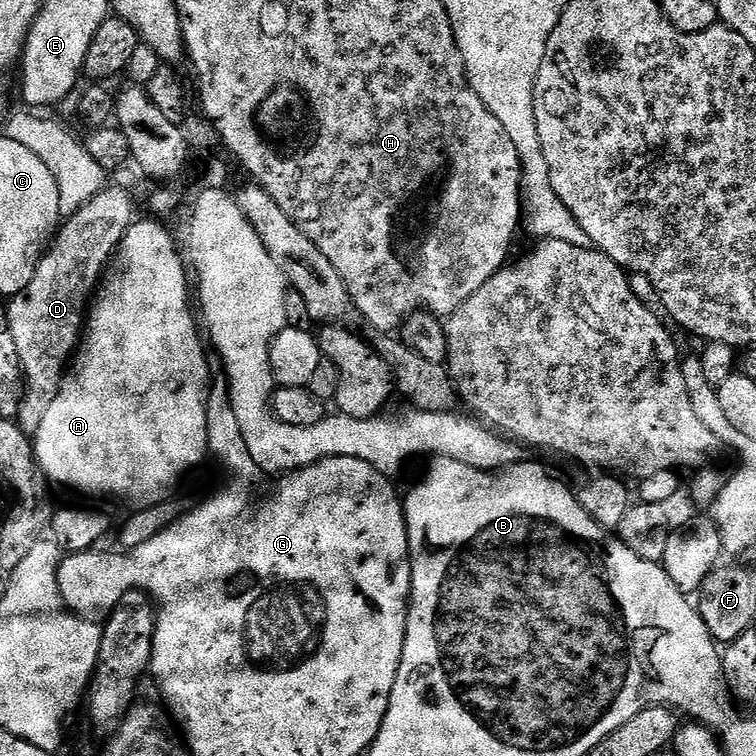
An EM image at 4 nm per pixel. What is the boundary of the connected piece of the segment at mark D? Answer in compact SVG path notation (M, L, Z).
M107 186L96 196L90 198L73 216L67 217L61 223L50 247L40 259L38 270L34 278L30 278L30 286L22 290L17 296L7 301L8 329L14 338L16 353L20 359L23 379L26 381L26 391L22 396L22 403L18 413L18 423L25 432L35 433L40 419L44 417L44 407L47 406L57 389L60 381L66 375L66 369L73 359L74 353L82 339L86 323L86 302L93 299L94 293L115 253L116 247L126 230L134 222L132 216L132 200L124 188Z

